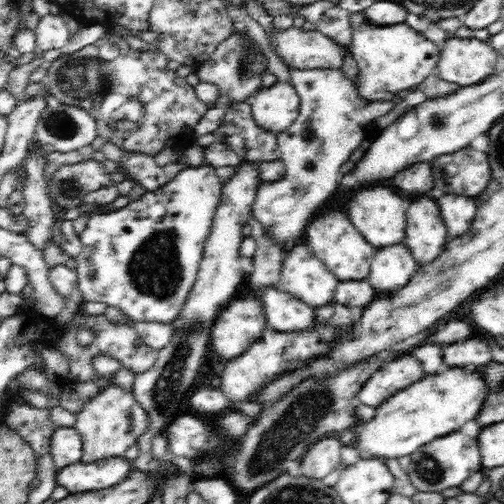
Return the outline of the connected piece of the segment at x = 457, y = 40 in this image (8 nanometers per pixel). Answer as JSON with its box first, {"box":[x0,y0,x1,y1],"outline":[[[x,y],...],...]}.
{"box":[435,34,499,86],"outline":[[[451,34],[444,40],[435,73],[446,82],[472,86],[482,83],[495,71],[499,54],[478,38]]]}

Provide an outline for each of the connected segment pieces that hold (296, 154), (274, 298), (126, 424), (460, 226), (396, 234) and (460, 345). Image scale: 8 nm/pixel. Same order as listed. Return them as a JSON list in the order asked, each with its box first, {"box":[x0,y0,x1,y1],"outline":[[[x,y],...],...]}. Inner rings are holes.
[{"box":[252,70,395,246],"outline":[[[290,70],[292,87],[299,96],[299,111],[287,132],[277,136],[277,144],[281,151],[280,160],[284,163],[285,173],[280,180],[261,182],[256,189],[252,205],[252,214],[264,227],[265,236],[278,246],[295,241],[304,235],[312,218],[327,207],[328,198],[337,189],[337,182],[343,177],[340,166],[348,161],[350,154],[360,146],[361,142],[368,141],[374,121],[388,114],[395,105],[390,99],[380,99],[377,102],[364,99],[358,87],[344,75],[343,71]]]},{"box":[259,289,316,332],"outline":[[[267,289],[259,299],[272,332],[310,332],[316,326],[316,311],[287,292]]]},{"box":[75,387,152,464],"outline":[[[110,387],[98,392],[88,404],[75,413],[75,429],[81,438],[81,457],[79,462],[94,464],[98,460],[118,458],[136,444],[136,440],[152,428],[152,421],[146,409],[133,397],[118,387]]]},{"box":[435,194,477,240],"outline":[[[448,194],[448,196],[440,195],[435,199],[440,207],[450,240],[458,240],[466,236],[476,216],[477,206],[474,198]]]},{"box":[345,183,414,249],"outline":[[[387,183],[370,187],[368,189],[352,192],[348,203],[345,206],[346,214],[358,232],[368,241],[368,244],[375,249],[386,248],[404,244],[407,228],[407,210],[414,198],[398,195],[394,188]]]},{"box":[442,337,493,367],"outline":[[[477,337],[450,343],[443,347],[442,352],[445,366],[478,367],[488,366],[493,362],[488,343]]]}]

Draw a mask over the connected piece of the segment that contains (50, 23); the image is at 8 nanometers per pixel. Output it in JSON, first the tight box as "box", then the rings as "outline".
{"box":[34,14,71,52],"outline":[[[50,14],[44,15],[40,19],[34,36],[36,37],[36,47],[43,52],[63,48],[71,38],[62,16]]]}

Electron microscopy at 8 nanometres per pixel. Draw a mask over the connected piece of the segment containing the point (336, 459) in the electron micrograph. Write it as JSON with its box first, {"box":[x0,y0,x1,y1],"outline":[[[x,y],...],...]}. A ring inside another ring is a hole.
{"box":[300,436,343,481],"outline":[[[327,436],[318,440],[314,446],[310,446],[310,450],[300,460],[302,477],[322,481],[331,472],[338,470],[343,445],[335,437],[328,438]]]}

